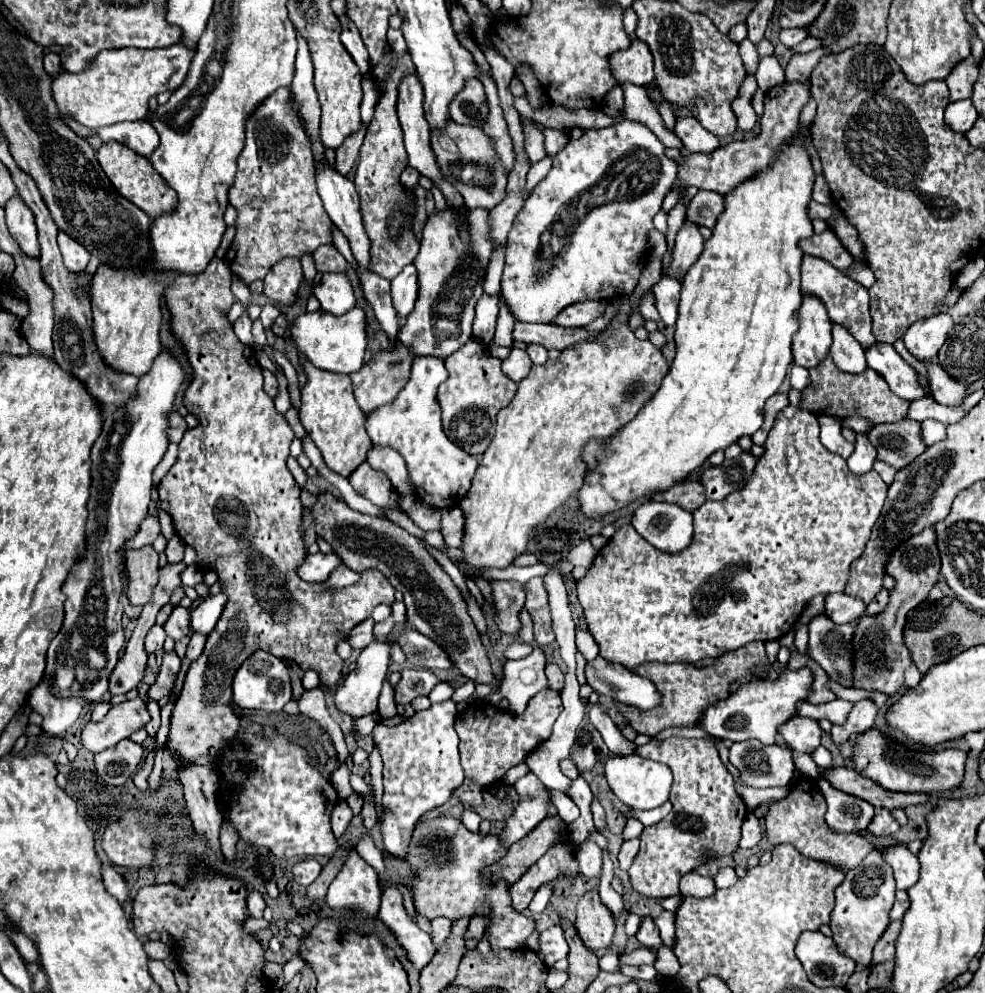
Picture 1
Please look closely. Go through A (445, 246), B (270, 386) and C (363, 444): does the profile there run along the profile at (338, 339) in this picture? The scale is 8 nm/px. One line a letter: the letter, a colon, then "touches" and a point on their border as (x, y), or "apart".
A: apart
B: apart
C: touches (322, 369)

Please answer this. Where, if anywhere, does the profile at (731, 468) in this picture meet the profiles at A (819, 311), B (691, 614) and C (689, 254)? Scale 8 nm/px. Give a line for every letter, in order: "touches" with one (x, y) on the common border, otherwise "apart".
A: apart
B: touches (736, 489)
C: apart

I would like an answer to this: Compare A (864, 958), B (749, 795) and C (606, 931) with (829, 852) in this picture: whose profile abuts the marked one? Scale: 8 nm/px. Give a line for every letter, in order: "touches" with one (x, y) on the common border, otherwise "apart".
A: touches (861, 861)
B: touches (782, 797)
C: apart

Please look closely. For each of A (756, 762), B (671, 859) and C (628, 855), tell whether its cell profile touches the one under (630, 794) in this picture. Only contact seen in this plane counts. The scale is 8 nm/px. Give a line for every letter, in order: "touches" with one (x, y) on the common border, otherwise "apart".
A: apart
B: touches (665, 765)
C: apart

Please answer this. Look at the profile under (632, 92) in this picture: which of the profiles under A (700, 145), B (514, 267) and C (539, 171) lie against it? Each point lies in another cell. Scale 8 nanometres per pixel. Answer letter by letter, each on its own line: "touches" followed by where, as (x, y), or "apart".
A: touches (681, 141)
B: touches (649, 129)
C: apart

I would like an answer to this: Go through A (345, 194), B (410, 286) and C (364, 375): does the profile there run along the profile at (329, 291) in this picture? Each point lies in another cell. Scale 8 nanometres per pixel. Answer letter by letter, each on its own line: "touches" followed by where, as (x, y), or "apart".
A: apart
B: apart
C: apart

